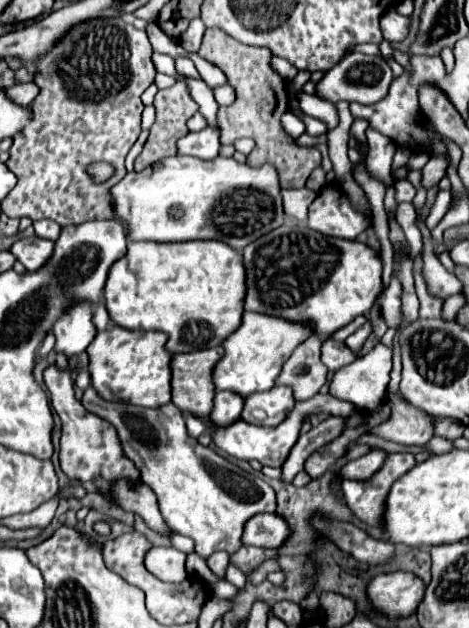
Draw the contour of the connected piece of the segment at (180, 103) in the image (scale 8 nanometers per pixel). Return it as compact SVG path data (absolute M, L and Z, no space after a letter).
M178 81L178 83L176 83L174 87L170 87L170 89L158 91L158 93L156 93L156 99L154 99L154 107L156 107L156 121L154 121L154 125L152 125L152 129L150 129L150 137L148 137L148 141L146 141L146 145L144 145L144 151L142 151L140 157L136 159L136 165L140 165L140 167L148 167L148 165L152 165L152 163L156 163L156 161L160 161L160 159L164 159L164 157L176 155L176 153L178 153L176 141L188 133L186 121L188 121L188 117L192 117L192 115L196 113L196 109L198 109L198 105L194 103L194 99L192 99L190 93L188 93L186 83L182 83L182 81Z

